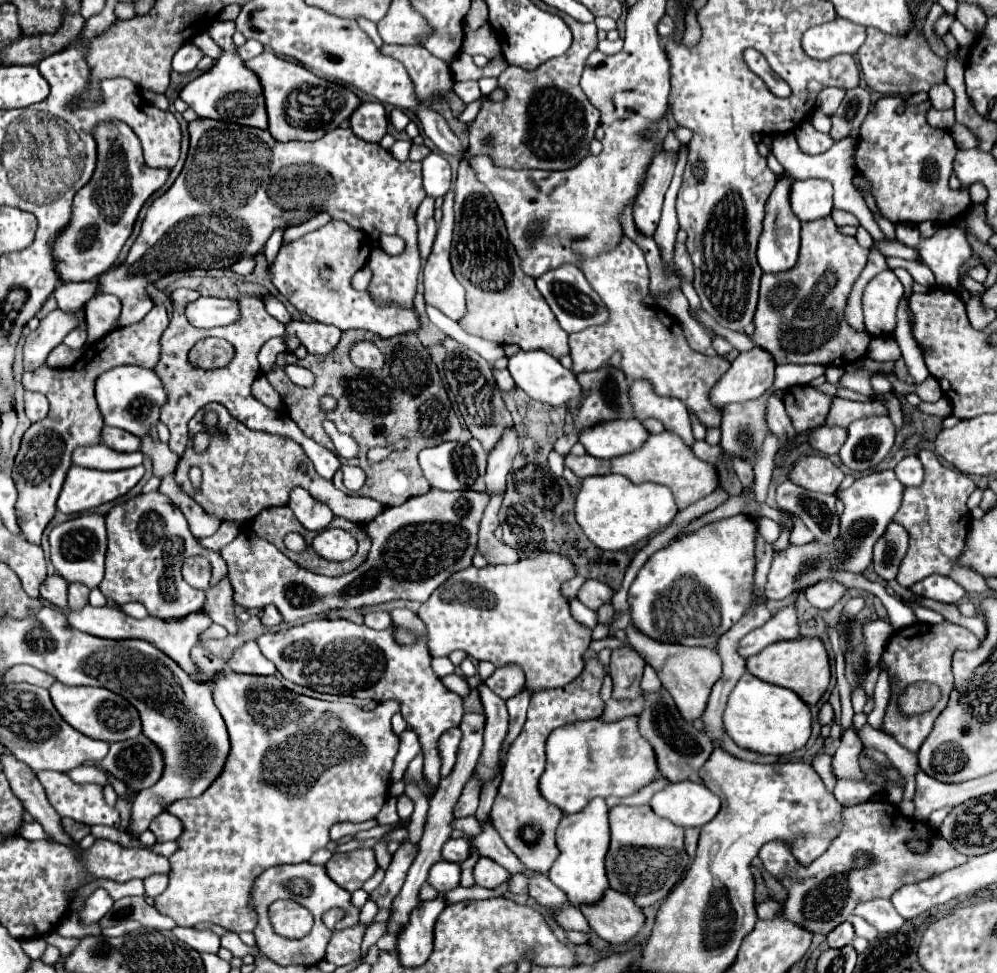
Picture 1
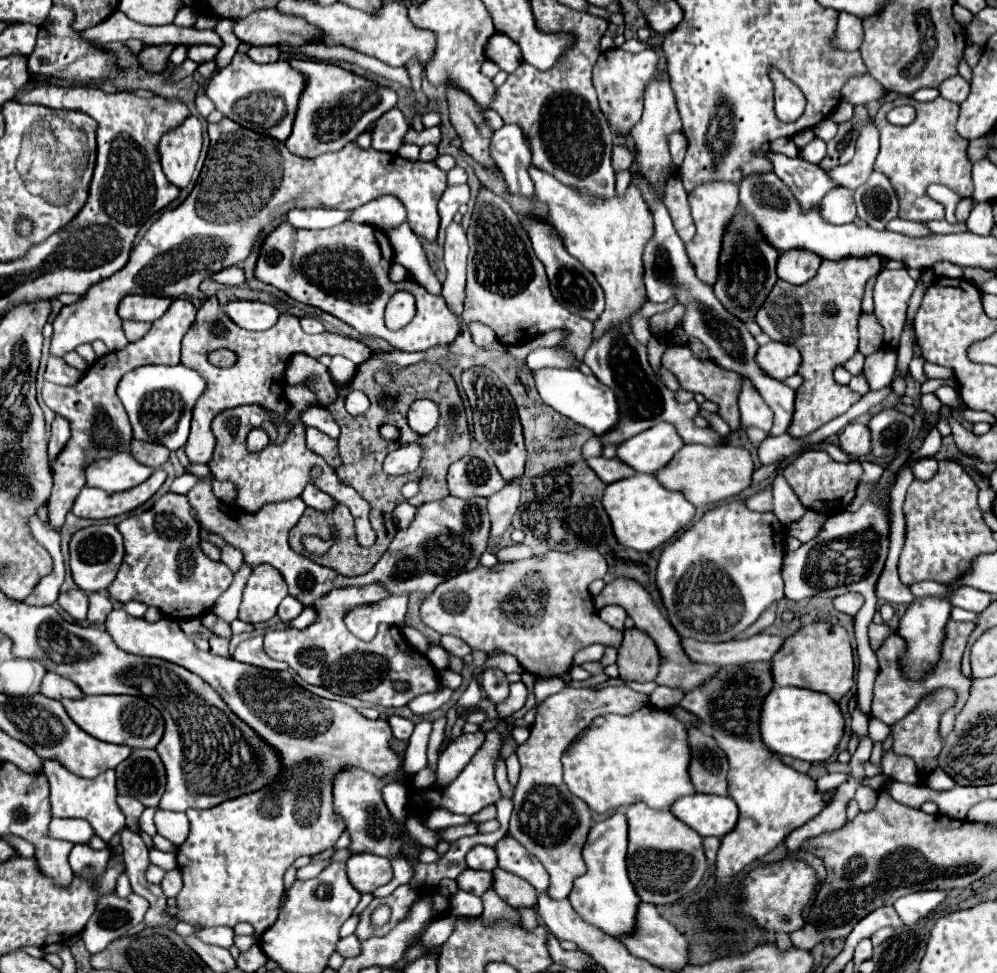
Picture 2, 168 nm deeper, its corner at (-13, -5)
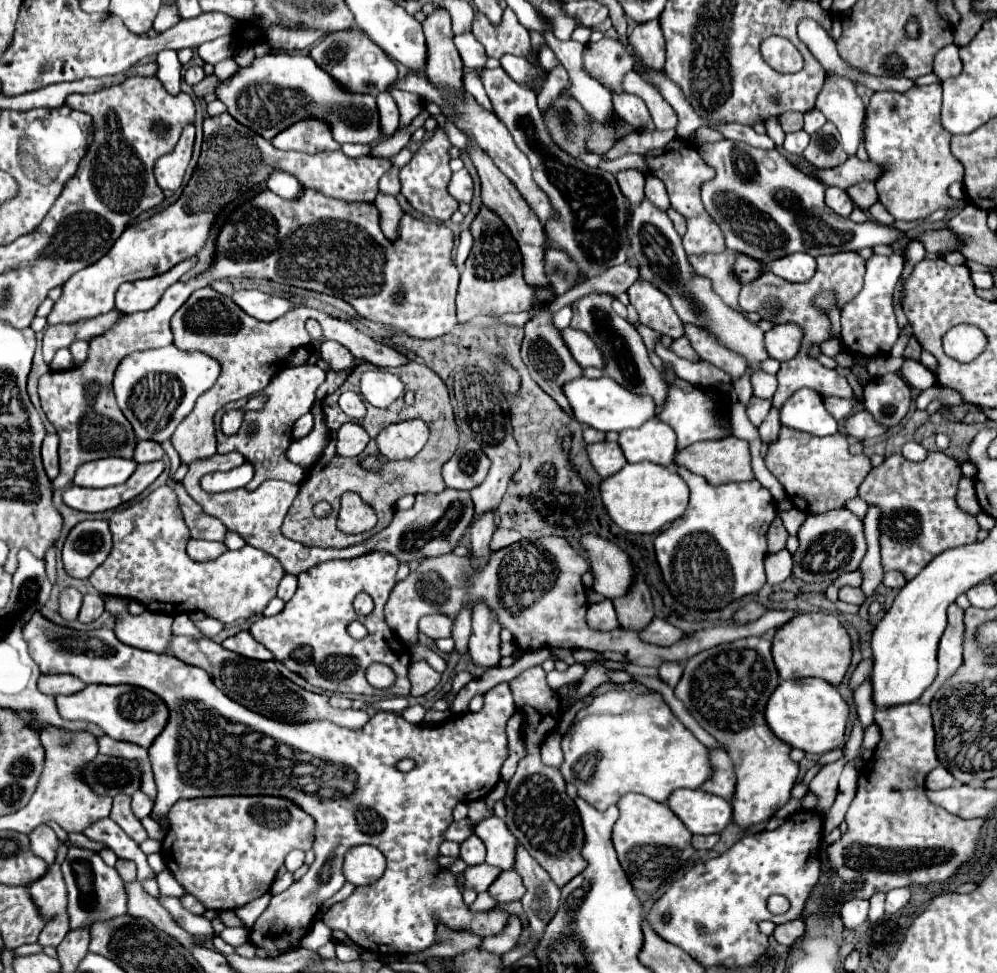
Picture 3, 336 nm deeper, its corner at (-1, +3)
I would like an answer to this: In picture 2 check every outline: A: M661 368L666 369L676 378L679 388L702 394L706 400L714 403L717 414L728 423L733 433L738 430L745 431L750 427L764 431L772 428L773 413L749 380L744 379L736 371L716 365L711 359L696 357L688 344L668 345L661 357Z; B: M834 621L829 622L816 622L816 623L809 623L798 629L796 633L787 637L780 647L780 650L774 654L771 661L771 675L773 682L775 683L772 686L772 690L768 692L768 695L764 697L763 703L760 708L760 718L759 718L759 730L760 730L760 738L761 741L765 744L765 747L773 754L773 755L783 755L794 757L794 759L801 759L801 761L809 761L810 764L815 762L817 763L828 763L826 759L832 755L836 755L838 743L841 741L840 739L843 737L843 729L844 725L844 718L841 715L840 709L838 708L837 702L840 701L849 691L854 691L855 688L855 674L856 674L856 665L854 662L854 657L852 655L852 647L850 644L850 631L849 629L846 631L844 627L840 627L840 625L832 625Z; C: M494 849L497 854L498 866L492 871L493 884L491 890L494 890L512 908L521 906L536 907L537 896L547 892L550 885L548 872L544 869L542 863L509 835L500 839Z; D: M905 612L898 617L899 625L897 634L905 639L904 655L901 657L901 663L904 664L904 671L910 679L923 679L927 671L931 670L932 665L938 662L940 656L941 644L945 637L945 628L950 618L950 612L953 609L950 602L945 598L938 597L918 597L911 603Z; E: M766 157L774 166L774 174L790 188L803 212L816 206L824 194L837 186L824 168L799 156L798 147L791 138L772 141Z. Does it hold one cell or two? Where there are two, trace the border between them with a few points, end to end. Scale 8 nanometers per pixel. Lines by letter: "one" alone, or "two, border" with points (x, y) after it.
A: two, border (744, 379), (740, 384), (740, 392), (737, 397), (741, 429)
B: two, border (775, 685), (809, 688), (827, 694), (836, 702)
C: two, border (496, 866), (517, 874), (538, 894)
D: one
E: two, border (770, 152), (779, 152), (791, 157), (798, 156)

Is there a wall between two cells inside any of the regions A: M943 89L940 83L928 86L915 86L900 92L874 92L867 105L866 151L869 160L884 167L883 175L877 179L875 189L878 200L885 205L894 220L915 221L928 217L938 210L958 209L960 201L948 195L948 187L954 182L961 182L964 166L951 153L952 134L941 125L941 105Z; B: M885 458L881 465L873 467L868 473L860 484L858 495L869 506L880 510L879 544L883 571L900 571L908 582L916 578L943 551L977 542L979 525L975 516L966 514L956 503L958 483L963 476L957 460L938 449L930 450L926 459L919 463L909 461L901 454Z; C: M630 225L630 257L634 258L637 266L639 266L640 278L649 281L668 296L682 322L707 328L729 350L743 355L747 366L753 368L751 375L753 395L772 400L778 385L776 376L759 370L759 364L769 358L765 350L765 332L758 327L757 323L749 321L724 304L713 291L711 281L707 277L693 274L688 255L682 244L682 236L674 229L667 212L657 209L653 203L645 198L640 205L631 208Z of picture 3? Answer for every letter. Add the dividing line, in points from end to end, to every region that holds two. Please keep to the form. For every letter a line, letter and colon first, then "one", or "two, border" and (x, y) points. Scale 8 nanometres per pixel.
A: one
B: one
C: one

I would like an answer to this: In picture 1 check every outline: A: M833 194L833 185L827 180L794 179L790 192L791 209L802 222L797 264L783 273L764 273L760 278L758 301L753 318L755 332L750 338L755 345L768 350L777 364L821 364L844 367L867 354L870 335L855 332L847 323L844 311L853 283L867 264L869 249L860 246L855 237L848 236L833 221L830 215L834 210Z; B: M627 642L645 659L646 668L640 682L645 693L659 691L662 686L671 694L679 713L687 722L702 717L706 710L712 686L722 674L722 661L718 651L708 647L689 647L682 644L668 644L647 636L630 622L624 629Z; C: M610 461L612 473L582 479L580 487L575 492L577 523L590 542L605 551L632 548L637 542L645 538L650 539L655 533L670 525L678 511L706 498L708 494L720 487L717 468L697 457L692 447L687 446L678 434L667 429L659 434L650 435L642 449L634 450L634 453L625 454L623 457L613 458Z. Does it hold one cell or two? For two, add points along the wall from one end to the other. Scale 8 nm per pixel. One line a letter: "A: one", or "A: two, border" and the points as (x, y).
A: two, border (829, 215), (815, 219), (802, 223)
B: two, border (646, 665), (653, 670), (661, 685)
C: two, border (612, 473), (622, 473), (635, 483), (661, 483), (672, 494), (673, 501), (678, 510)

